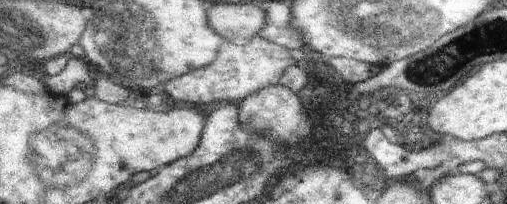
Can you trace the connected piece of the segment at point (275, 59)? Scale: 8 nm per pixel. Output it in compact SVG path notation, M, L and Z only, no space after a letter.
M255 36L251 42L244 45L223 42L223 50L219 50L219 58L215 58L211 66L203 66L193 72L193 86L191 86L191 74L185 74L185 76L177 76L171 82L167 82L165 90L175 102L183 102L187 106L191 104L197 104L197 106L235 104L239 106L240 102L249 95L281 83L282 74L295 65L296 61L287 48L271 44L263 40L263 37Z

